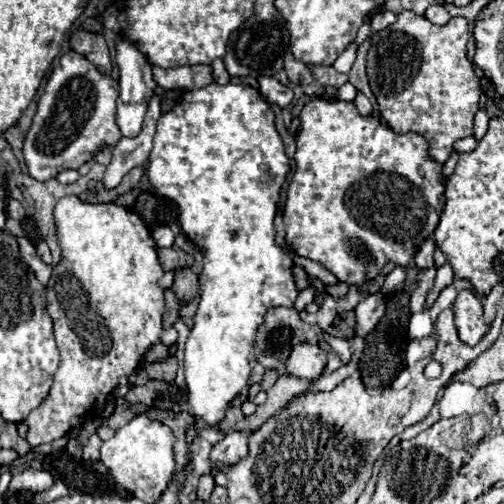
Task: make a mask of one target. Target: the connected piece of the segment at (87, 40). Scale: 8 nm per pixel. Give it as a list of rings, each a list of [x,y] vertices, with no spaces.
[[[76,31],[70,37],[70,45],[76,53],[84,55],[88,61],[92,61],[96,65],[96,69],[100,69],[100,73],[110,73],[112,65],[110,65],[110,53],[108,53],[108,45],[104,41],[102,35],[98,33],[88,33],[88,31]]]

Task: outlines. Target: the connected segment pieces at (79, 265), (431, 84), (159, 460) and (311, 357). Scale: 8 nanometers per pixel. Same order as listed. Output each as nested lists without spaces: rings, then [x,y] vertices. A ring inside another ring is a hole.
[[[70,195],[58,201],[54,219],[58,229],[58,243],[62,247],[62,259],[54,267],[54,273],[46,285],[46,309],[54,321],[56,343],[60,349],[60,367],[54,375],[50,395],[26,417],[26,441],[32,447],[52,443],[54,439],[66,435],[72,427],[98,417],[105,409],[107,398],[113,396],[113,389],[129,385],[128,377],[136,371],[138,363],[152,345],[162,343],[170,347],[178,339],[178,331],[174,327],[164,329],[162,325],[164,289],[158,285],[158,279],[164,275],[164,269],[158,263],[156,243],[150,237],[150,231],[134,211],[114,203],[90,205]]]
[[[404,11],[388,27],[372,35],[372,45],[368,51],[368,79],[370,89],[378,97],[378,107],[382,119],[394,133],[414,131],[420,133],[430,143],[430,157],[444,163],[454,151],[454,141],[464,139],[474,133],[474,115],[478,111],[478,97],[482,93],[480,81],[474,73],[472,63],[466,59],[470,31],[464,17],[452,17],[446,25],[432,25],[426,17],[412,11]]]
[[[138,415],[124,427],[116,429],[114,437],[104,441],[100,453],[100,461],[110,469],[116,483],[120,483],[126,491],[138,497],[144,503],[154,503],[162,491],[168,487],[174,475],[174,443],[176,437],[172,429],[160,421],[154,421],[146,415]]]
[[[300,343],[288,357],[288,371],[300,379],[318,379],[326,367],[326,353],[318,345]]]

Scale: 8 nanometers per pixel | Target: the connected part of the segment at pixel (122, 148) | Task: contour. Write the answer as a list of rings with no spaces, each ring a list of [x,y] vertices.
[[[152,97],[148,105],[148,113],[144,117],[144,125],[138,137],[132,139],[120,139],[118,145],[114,147],[112,153],[112,163],[106,167],[102,185],[104,189],[114,189],[120,185],[122,177],[132,169],[132,167],[142,167],[152,151],[152,139],[156,131],[156,121],[160,117],[160,99]]]

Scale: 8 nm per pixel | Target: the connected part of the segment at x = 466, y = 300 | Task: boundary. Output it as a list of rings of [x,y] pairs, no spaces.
[[[460,291],[452,309],[456,315],[456,327],[460,339],[466,345],[476,345],[488,331],[488,325],[484,323],[482,317],[482,303],[478,301],[478,297],[472,291]]]

